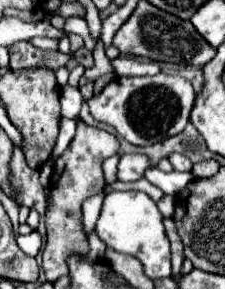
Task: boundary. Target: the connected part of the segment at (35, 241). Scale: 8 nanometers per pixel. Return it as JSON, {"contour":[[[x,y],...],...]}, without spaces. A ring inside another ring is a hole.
{"contour":[[[36,230],[32,234],[28,234],[28,236],[22,236],[20,234],[16,240],[18,240],[18,246],[22,248],[22,252],[26,252],[28,256],[36,256],[40,252],[42,238],[40,238],[40,234]]]}

